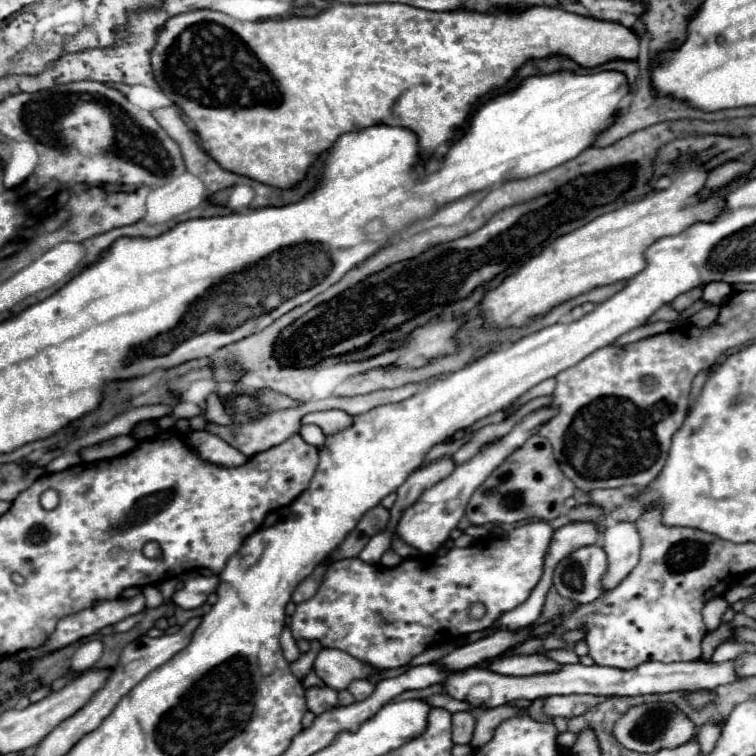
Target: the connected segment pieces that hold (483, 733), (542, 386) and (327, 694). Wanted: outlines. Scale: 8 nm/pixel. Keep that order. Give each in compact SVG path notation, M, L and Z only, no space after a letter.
M495 707L495 709L487 709L477 713L477 721L475 721L475 731L473 731L473 739L471 739L471 747L483 747L493 739L493 733L497 729L497 725L513 715L519 715L525 711L517 711L515 707Z
M551 377L551 379L545 379L545 381L541 381L539 385L535 385L533 389L529 389L525 395L521 395L519 399L515 399L513 403L527 403L527 401L531 401L531 399L535 399L535 397L539 397L539 395L551 395L555 391L555 377Z
M309 687L305 691L305 699L307 699L307 709L313 711L315 715L321 715L323 711L339 705L337 703L337 691L333 691L331 687Z

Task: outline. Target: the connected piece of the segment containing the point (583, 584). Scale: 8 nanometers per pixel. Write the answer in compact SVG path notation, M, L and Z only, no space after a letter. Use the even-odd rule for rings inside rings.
M585 545L569 553L555 567L553 585L559 595L575 603L593 603L601 595L601 575L607 567L607 555L597 545Z

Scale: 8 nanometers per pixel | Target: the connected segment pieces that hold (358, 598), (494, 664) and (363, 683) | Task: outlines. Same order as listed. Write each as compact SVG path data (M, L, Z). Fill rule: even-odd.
M535 521L515 527L507 539L481 539L477 545L465 549L453 547L445 557L421 555L403 559L395 567L369 565L361 559L341 559L327 567L317 593L307 601L297 603L289 625L291 635L293 639L315 639L323 647L337 647L375 669L403 667L415 655L437 645L437 641L451 641L473 631L483 631L491 627L503 613L527 601L543 573L543 557L551 535L553 529L545 521ZM475 601L483 603L487 609L485 617L479 621L473 621L467 615L467 607Z
M511 653L511 655L495 657L487 663L489 671L501 673L501 675L513 675L513 677L549 673L549 671L557 671L557 667L561 667L557 661L553 661L541 653L533 653L533 655Z
M355 679L355 681L351 681L351 685L347 689L353 693L355 701L363 701L363 699L367 699L373 693L375 687L367 679Z

